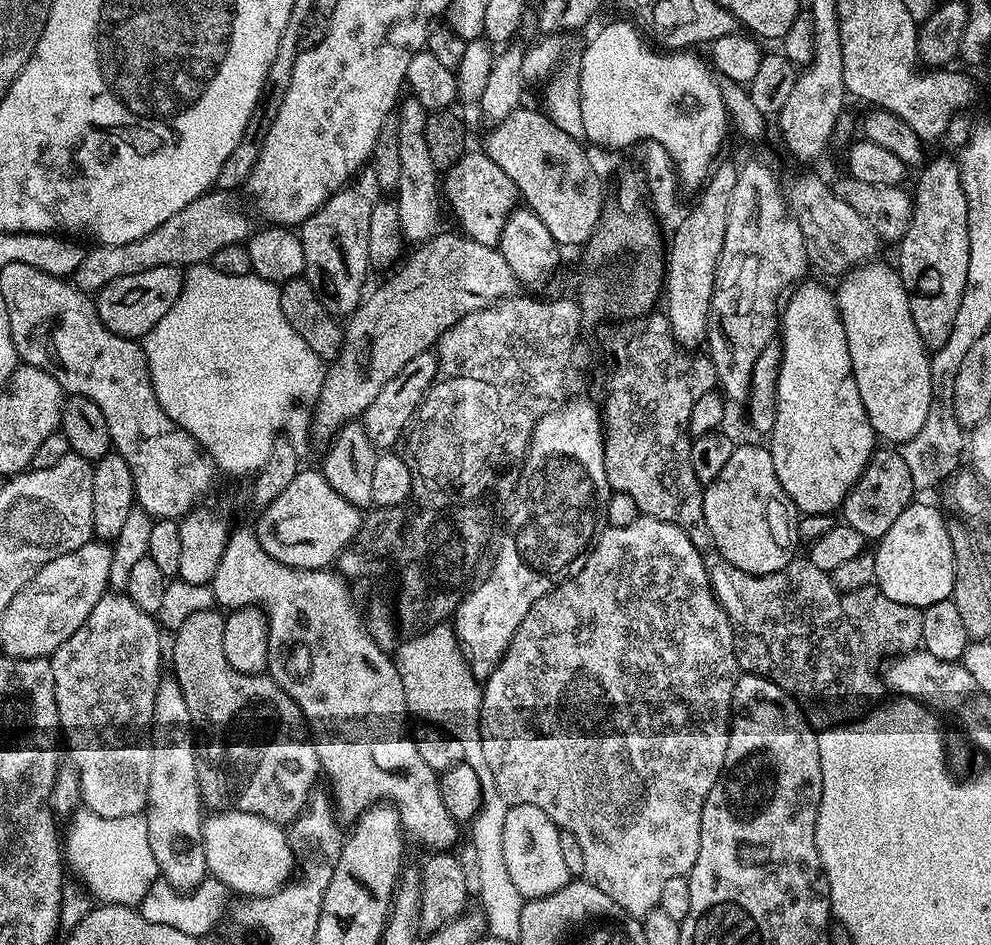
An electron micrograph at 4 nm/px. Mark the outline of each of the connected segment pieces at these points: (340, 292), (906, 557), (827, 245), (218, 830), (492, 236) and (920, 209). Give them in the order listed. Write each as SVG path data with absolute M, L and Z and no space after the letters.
M365 166L299 225L298 235L306 254L304 276L325 307L337 317L351 316L365 295L364 283L368 280L370 269L370 214L381 199L377 175L372 167Z
M913 502L898 514L894 526L875 545L875 587L886 598L921 610L949 599L954 586L954 550L948 533L948 520L932 504Z
M800 176L792 185L787 185L786 199L793 218L802 230L806 242L806 254L813 265L835 278L843 277L857 265L864 266L877 259L876 251L882 247L879 236L874 234L870 222L861 218L848 203L835 194L833 185L820 176Z
M228 810L226 814L207 815L202 823L202 836L206 869L211 877L227 885L231 893L247 897L268 897L283 887L295 873L295 856L292 852L291 839L281 825L270 822L260 815L246 814Z
M465 150L458 162L446 169L442 176L442 196L452 207L452 216L460 223L458 226L463 235L491 248L499 245L504 217L518 200L514 182L510 182L506 170L502 170L502 166L498 166L498 162L494 162L494 158L487 156L483 150Z
M936 156L927 161L919 169L920 177L916 180L916 192L912 196L912 217L908 223L906 234L898 242L900 248L900 264L898 271L902 282L906 286L906 294L910 302L910 314L914 314L914 326L918 326L918 334L924 340L924 344L930 350L935 350L943 346L946 338L950 338L950 330L954 330L954 318L958 318L958 306L962 306L962 294L966 290L966 278L970 270L970 230L968 229L968 211L966 210L966 194L962 190L962 178L960 177L960 165L955 159L948 156Z

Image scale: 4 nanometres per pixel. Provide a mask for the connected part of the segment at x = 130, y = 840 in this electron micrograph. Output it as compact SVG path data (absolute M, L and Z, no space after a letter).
M87 810L77 811L72 818L68 836L66 832L66 864L76 871L76 880L100 904L139 906L154 881L149 861L144 861L143 854L136 849L142 844L141 821L134 816L104 818Z

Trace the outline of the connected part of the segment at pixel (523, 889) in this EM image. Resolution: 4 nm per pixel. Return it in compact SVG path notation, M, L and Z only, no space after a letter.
M513 804L509 807L506 822L502 822L502 855L506 858L510 879L514 886L518 886L518 894L522 894L525 901L541 900L543 896L562 890L562 886L570 882L558 843L560 833L554 821L542 814L538 806Z

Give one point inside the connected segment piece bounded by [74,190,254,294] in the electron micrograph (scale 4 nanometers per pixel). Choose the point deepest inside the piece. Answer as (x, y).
(197, 232)

